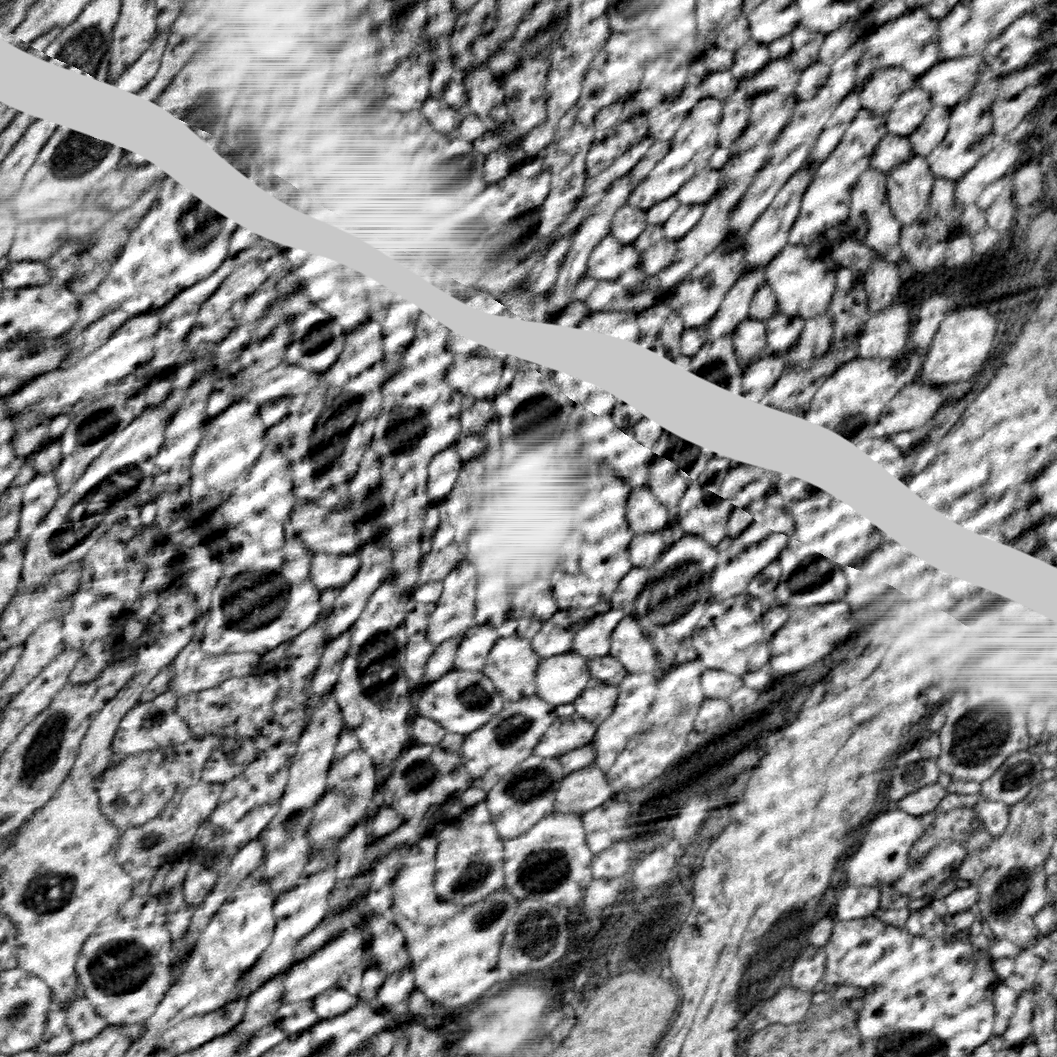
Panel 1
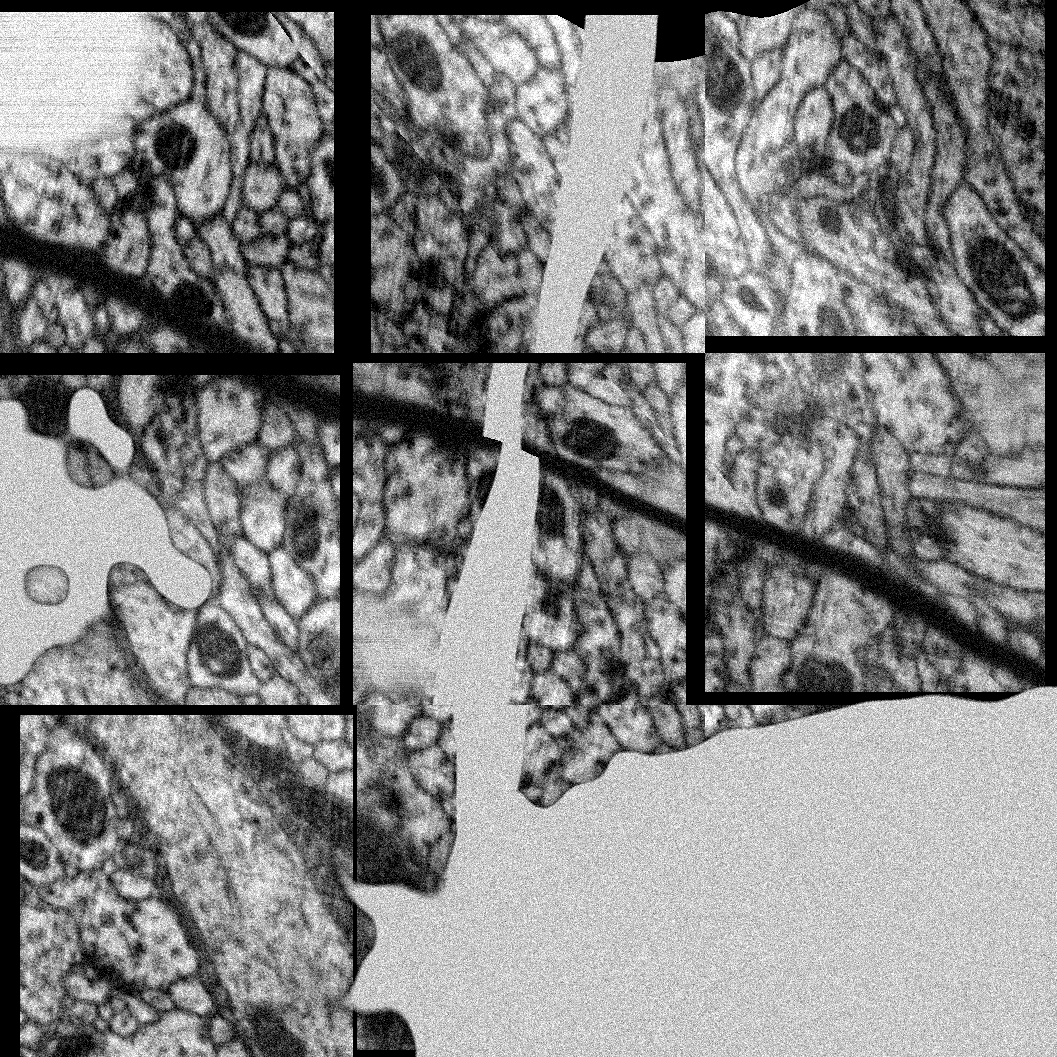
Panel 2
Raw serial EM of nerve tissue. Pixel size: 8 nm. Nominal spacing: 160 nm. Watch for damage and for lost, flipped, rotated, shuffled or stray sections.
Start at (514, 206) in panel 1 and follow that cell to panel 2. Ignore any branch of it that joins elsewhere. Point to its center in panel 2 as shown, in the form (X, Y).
(603, 436)

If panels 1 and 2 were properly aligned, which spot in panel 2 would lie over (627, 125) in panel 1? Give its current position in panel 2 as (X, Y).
(418, 314)

